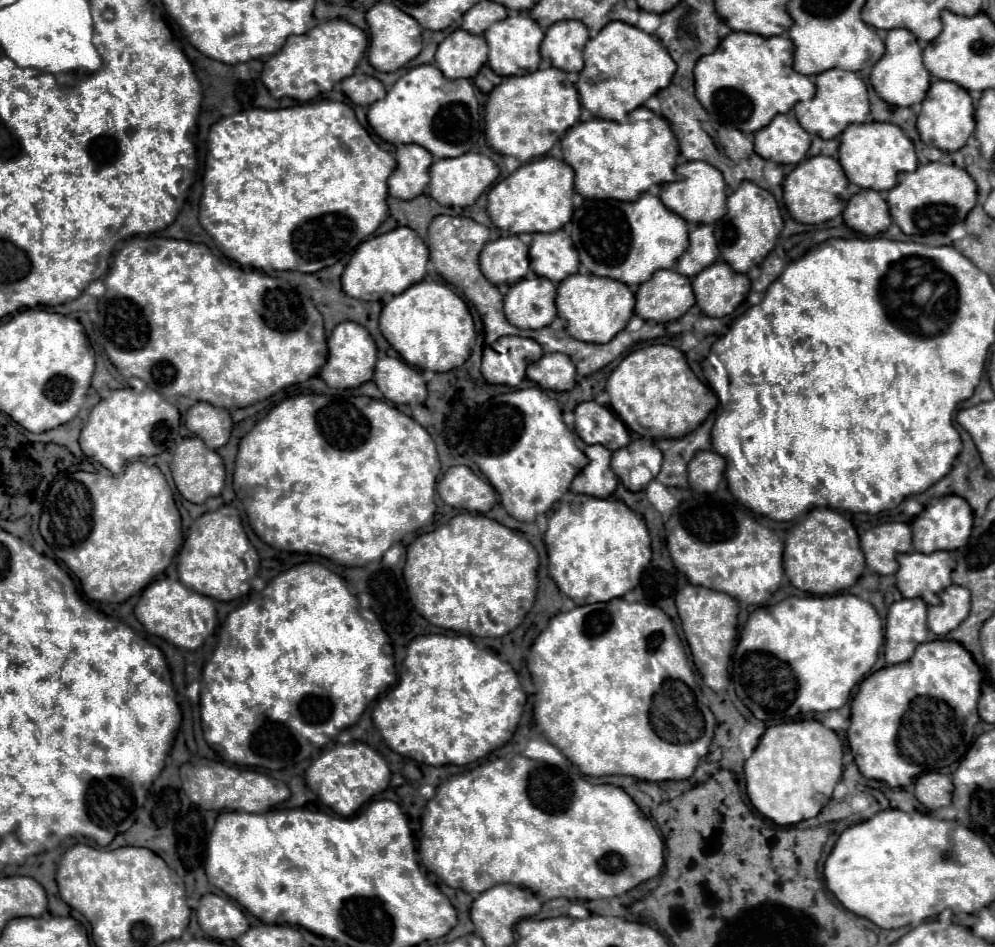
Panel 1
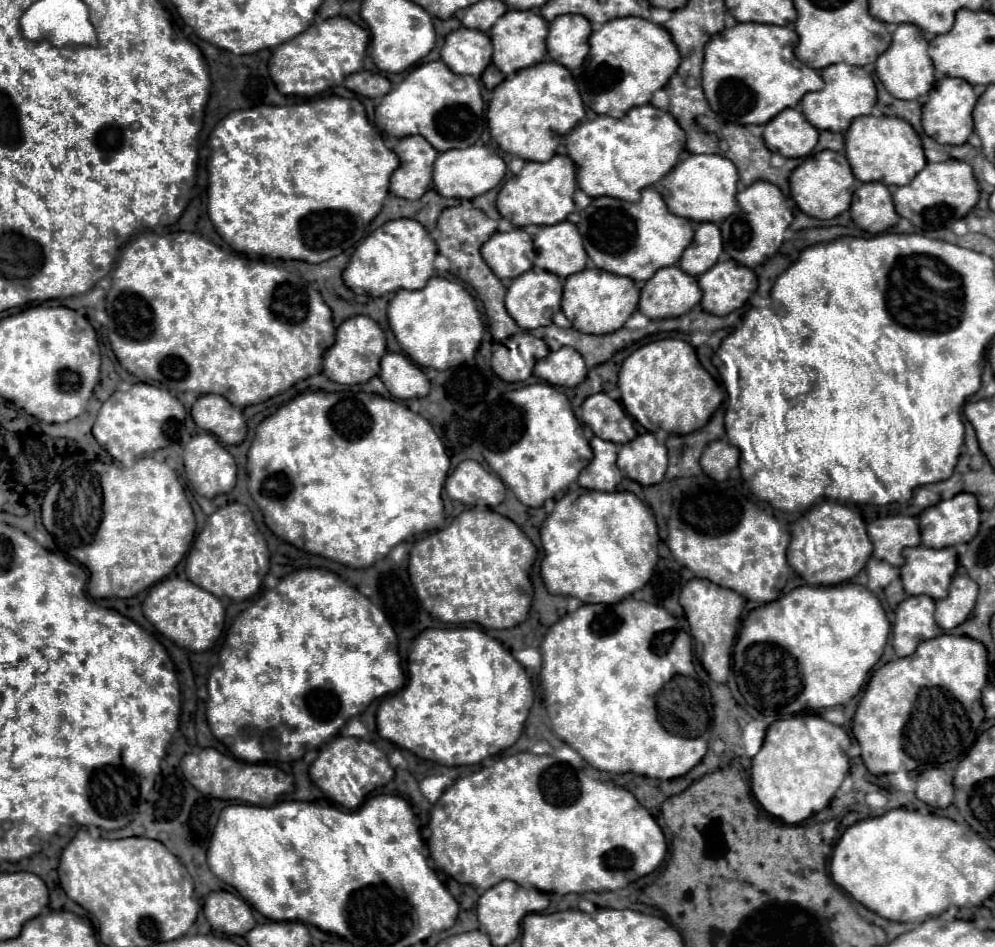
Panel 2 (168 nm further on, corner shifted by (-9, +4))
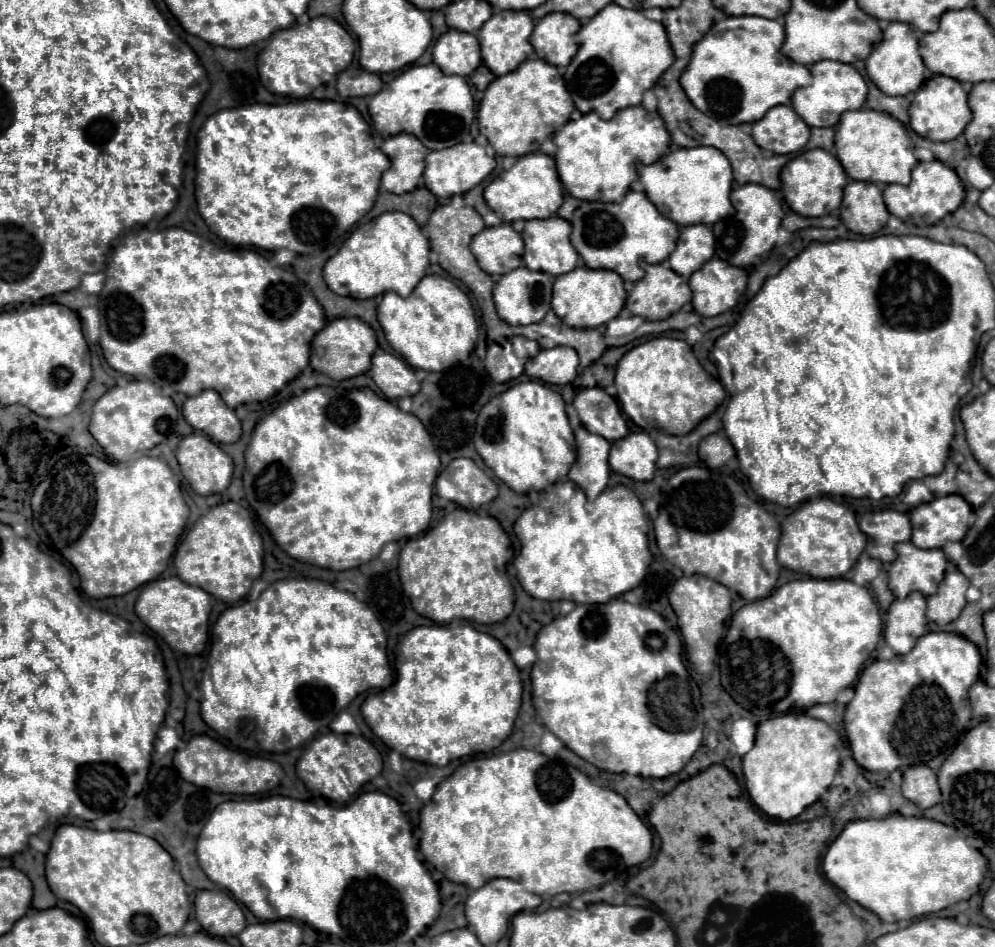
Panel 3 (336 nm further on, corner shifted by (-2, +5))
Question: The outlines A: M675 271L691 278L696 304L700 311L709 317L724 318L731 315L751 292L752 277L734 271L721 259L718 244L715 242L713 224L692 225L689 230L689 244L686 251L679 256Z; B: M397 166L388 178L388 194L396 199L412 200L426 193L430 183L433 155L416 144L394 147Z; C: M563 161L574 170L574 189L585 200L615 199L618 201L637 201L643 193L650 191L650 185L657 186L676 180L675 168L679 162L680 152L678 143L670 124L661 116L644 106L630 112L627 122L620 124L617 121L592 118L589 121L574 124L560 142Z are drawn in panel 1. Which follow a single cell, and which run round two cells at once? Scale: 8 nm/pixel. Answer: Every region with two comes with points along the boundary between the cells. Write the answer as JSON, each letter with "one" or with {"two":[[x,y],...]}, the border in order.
{"A":{"two":[[720,259],[716,259],[691,278]]},"B":"one","C":"one"}

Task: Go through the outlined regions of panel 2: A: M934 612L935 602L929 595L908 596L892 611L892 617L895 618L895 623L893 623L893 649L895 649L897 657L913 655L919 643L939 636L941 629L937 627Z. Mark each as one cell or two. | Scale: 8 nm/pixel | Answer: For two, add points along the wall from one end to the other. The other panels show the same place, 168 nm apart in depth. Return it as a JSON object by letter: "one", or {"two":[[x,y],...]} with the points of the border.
{"A":"one"}

